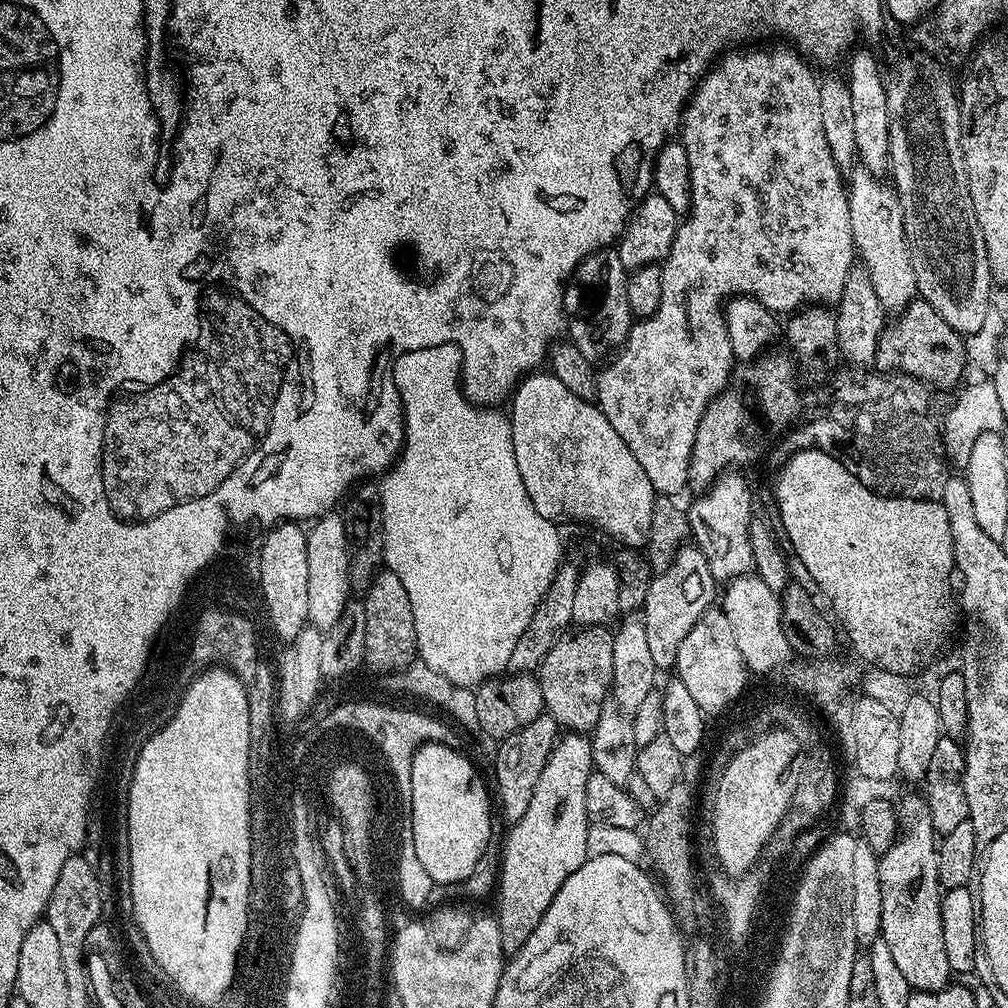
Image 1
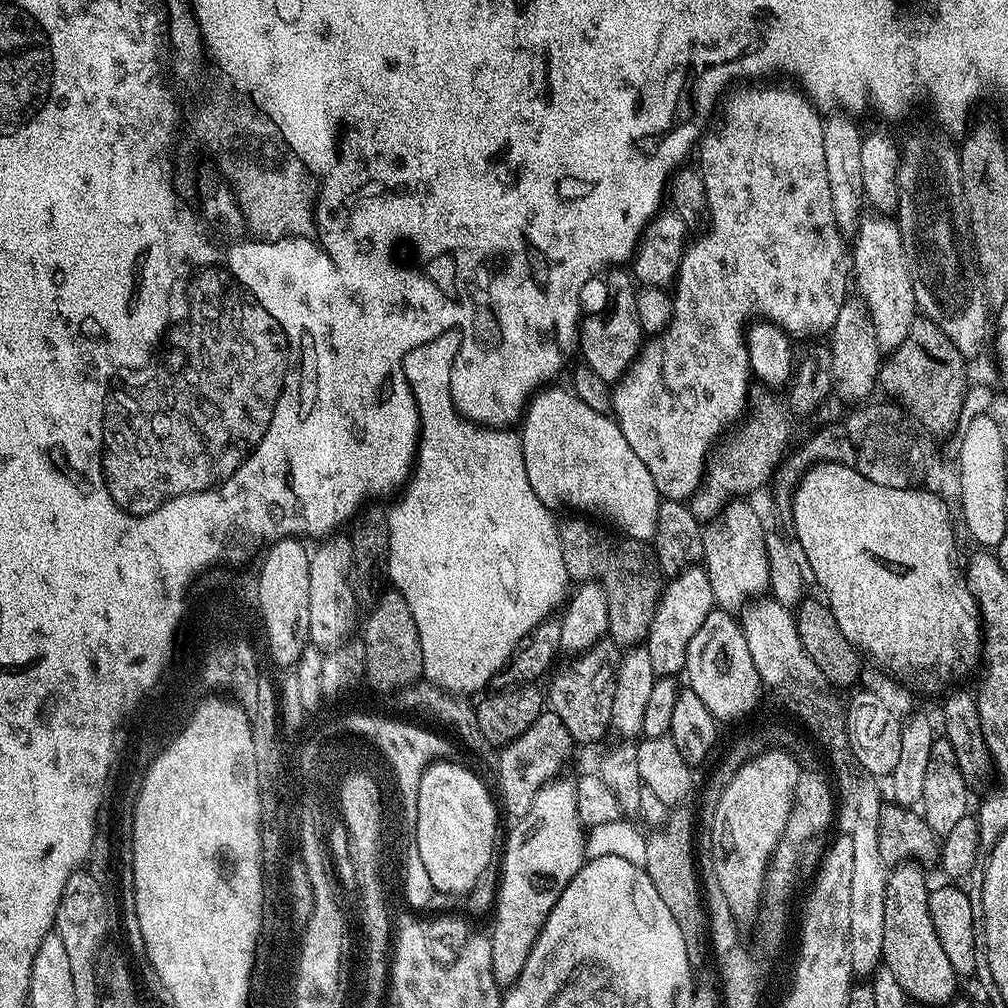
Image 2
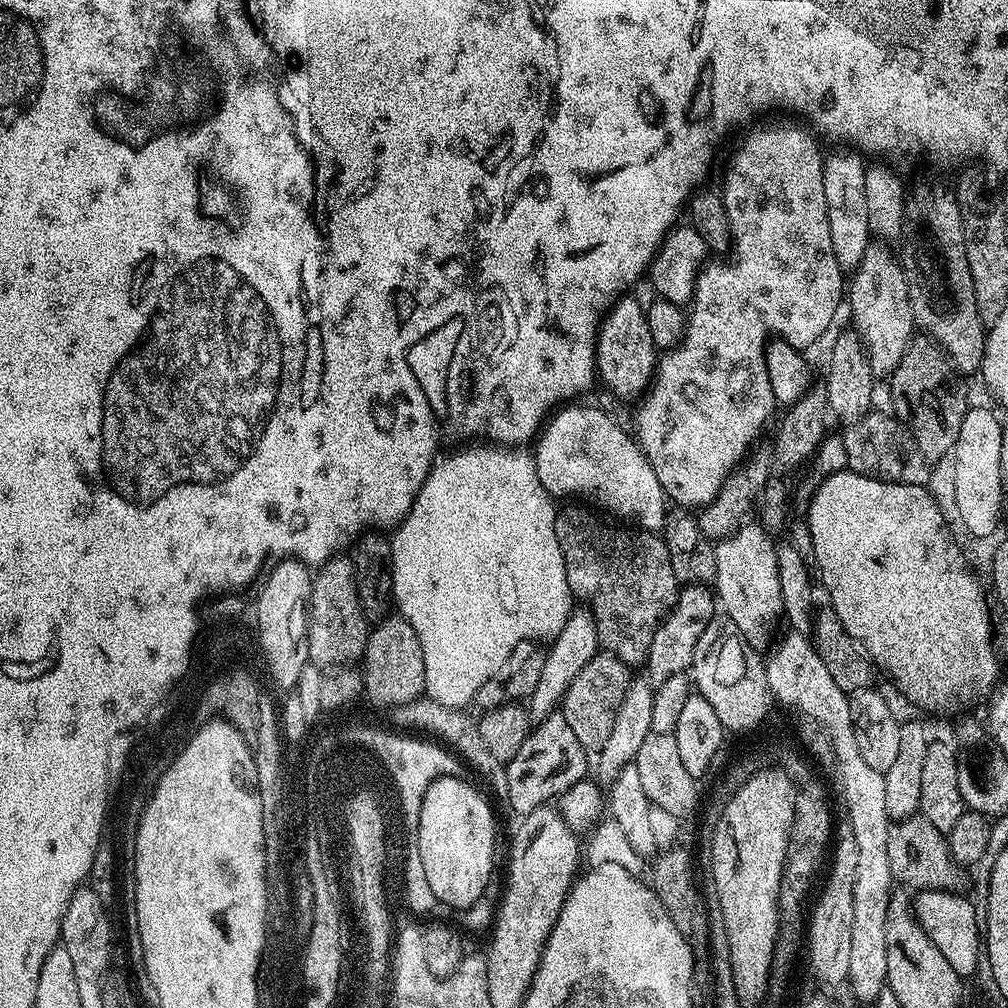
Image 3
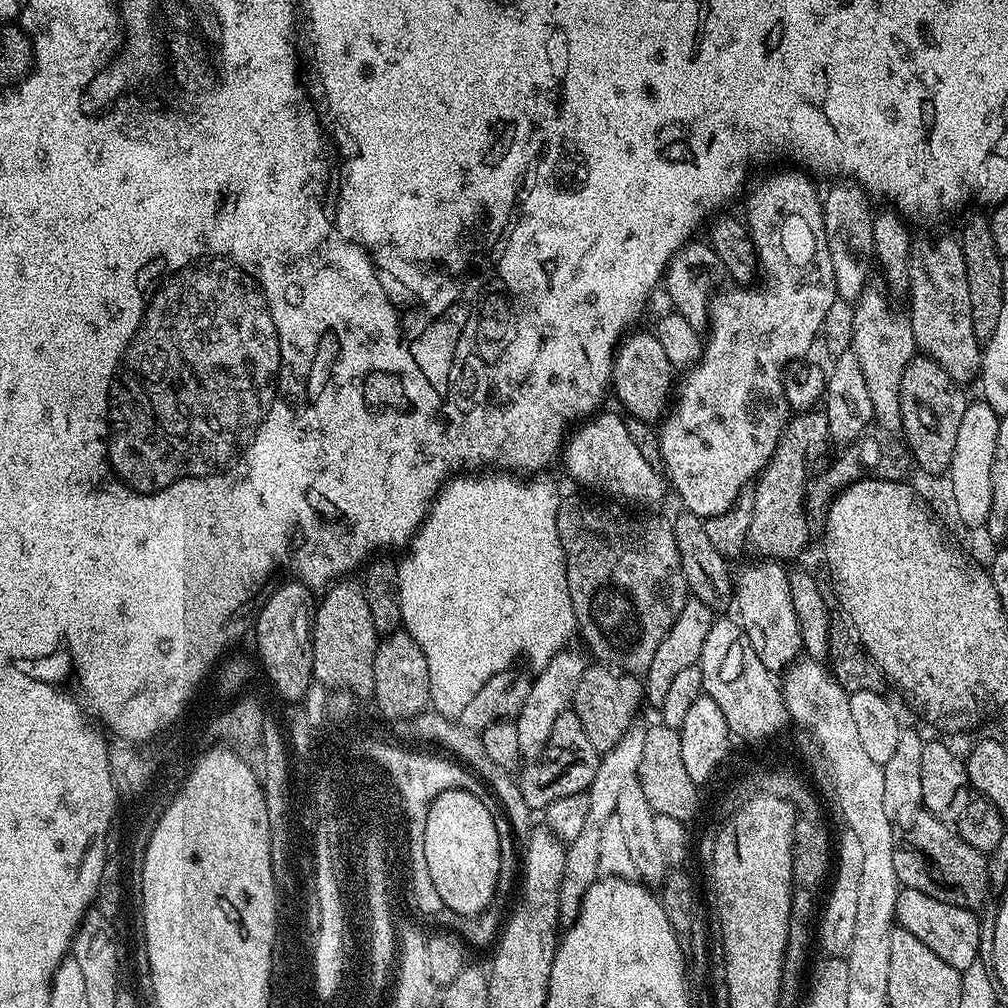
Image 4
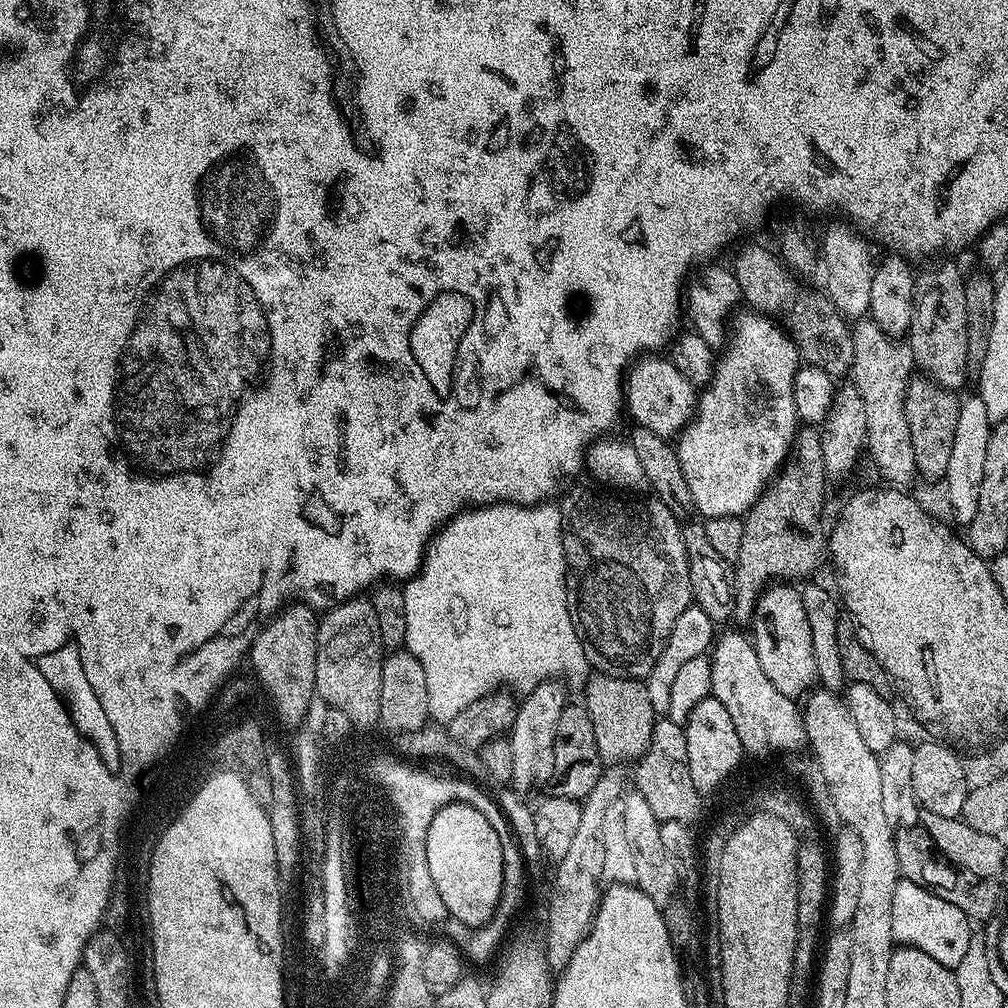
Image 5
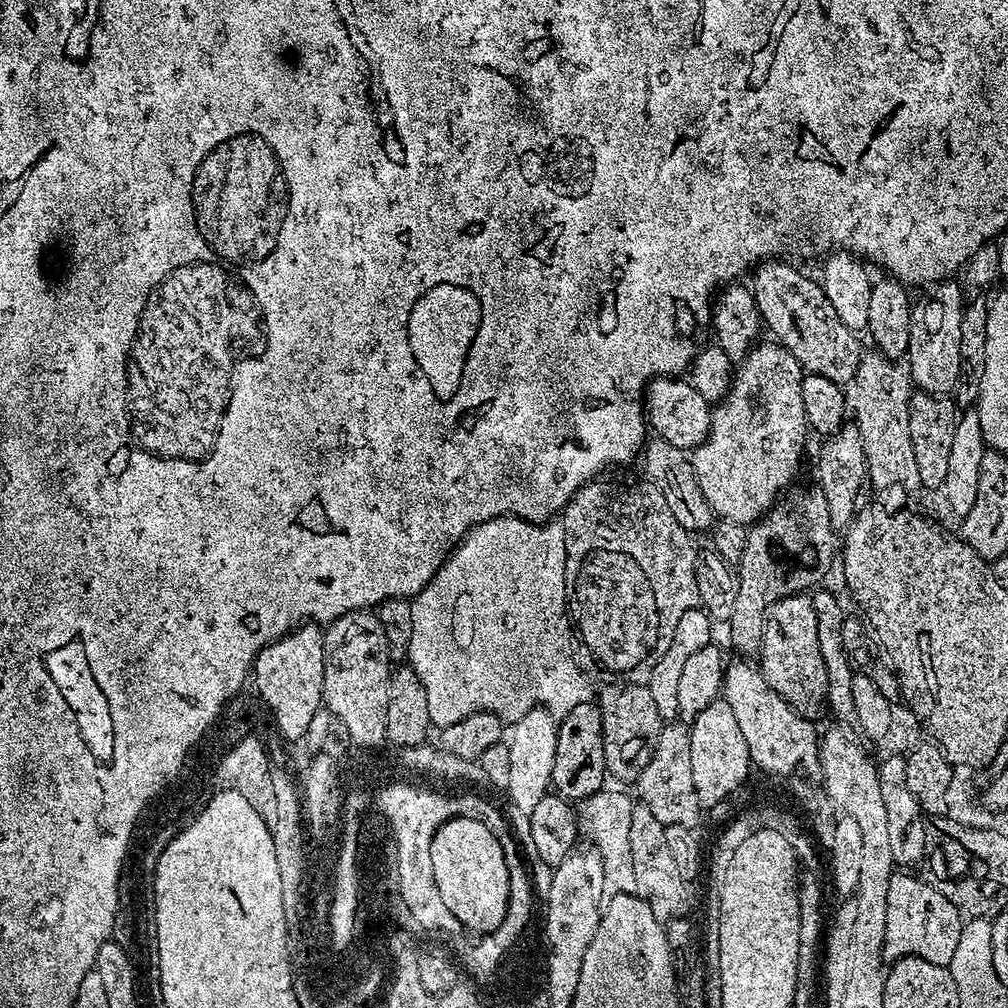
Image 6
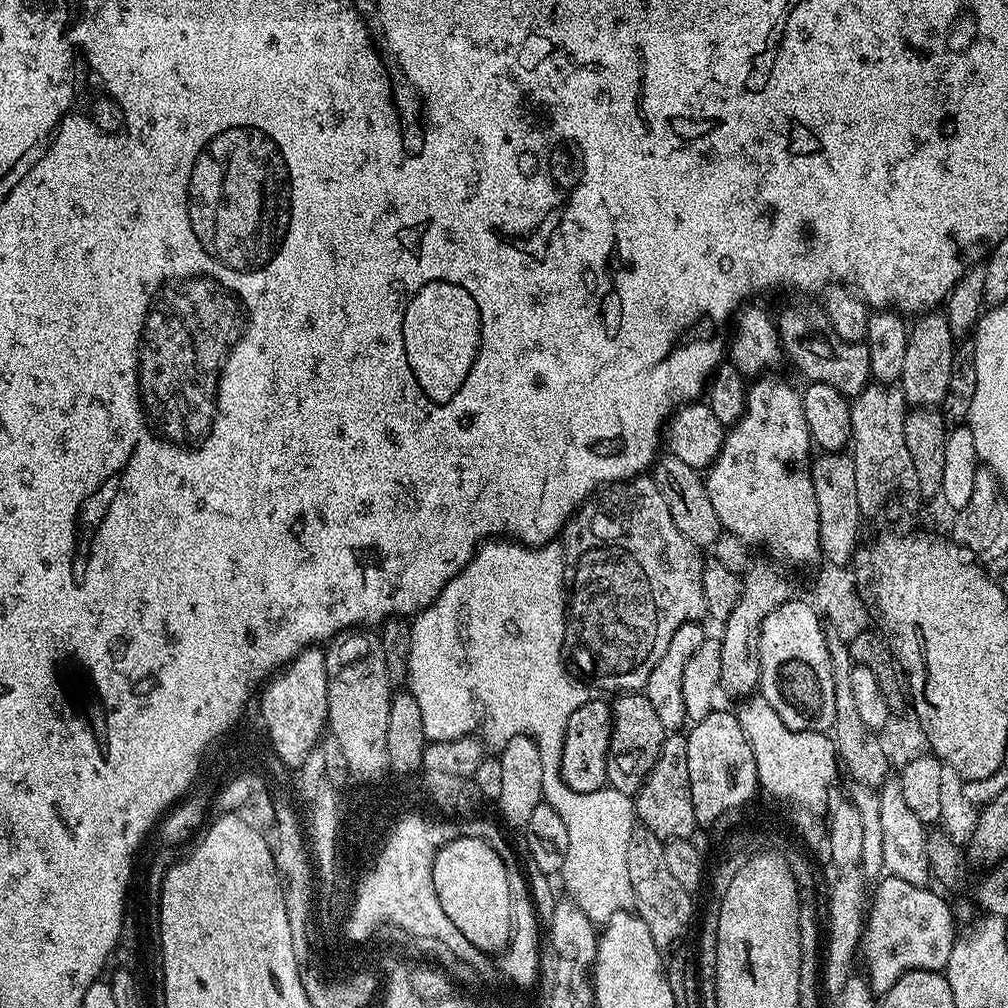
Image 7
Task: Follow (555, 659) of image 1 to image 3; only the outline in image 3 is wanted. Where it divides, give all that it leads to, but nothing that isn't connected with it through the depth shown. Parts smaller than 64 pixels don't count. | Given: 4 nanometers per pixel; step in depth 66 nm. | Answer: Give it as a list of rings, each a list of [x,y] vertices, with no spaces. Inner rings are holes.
[[[600,650],[594,658],[590,658],[590,662],[586,662],[586,666],[582,666],[578,678],[570,682],[562,701],[562,711],[584,748],[599,750],[606,738],[610,738],[618,706],[622,706],[622,698],[630,683],[628,672],[629,665],[622,663],[614,654]]]

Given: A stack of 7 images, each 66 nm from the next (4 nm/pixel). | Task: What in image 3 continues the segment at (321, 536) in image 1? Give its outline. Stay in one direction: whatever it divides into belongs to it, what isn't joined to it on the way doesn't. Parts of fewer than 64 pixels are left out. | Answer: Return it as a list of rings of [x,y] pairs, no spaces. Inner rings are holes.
[[[348,554],[333,556],[325,564],[319,565],[315,573],[308,610],[308,659],[321,669],[348,666],[353,663],[351,660],[359,661],[364,655],[370,624],[364,607],[360,605],[360,594],[356,591],[357,575],[357,565]]]

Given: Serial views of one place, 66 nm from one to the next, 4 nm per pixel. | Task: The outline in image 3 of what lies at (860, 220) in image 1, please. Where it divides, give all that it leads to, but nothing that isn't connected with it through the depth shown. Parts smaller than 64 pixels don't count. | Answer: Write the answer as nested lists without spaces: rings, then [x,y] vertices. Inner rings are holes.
[[[884,242],[869,243],[866,254],[862,254],[862,262],[851,273],[846,284],[846,304],[852,307],[851,327],[860,335],[873,377],[876,378],[891,377],[902,362],[902,354],[906,354],[914,339],[908,279],[904,276],[904,265],[897,253],[895,256],[888,248],[891,247]]]

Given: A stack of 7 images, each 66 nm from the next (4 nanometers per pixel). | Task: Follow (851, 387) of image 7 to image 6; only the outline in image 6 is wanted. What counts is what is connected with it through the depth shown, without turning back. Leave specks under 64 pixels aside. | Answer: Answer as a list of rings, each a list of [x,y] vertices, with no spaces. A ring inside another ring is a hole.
[[[778,258],[766,260],[751,273],[750,287],[763,327],[772,331],[775,343],[794,354],[807,375],[830,378],[830,382],[841,386],[851,385],[860,365],[861,337],[842,326],[834,306],[830,306],[830,298],[826,298],[823,283],[803,276],[792,264],[795,263]]]

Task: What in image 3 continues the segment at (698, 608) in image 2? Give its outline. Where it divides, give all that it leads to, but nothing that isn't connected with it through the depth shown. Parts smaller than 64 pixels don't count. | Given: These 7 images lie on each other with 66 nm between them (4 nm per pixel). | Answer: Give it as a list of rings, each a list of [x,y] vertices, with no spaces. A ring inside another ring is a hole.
[[[684,584],[681,587],[676,605],[668,611],[668,617],[658,626],[654,642],[650,642],[646,661],[646,679],[649,684],[661,684],[666,682],[666,678],[674,678],[674,674],[682,674],[691,669],[698,638],[702,638],[706,626],[717,612],[718,601],[711,587],[702,584]]]

